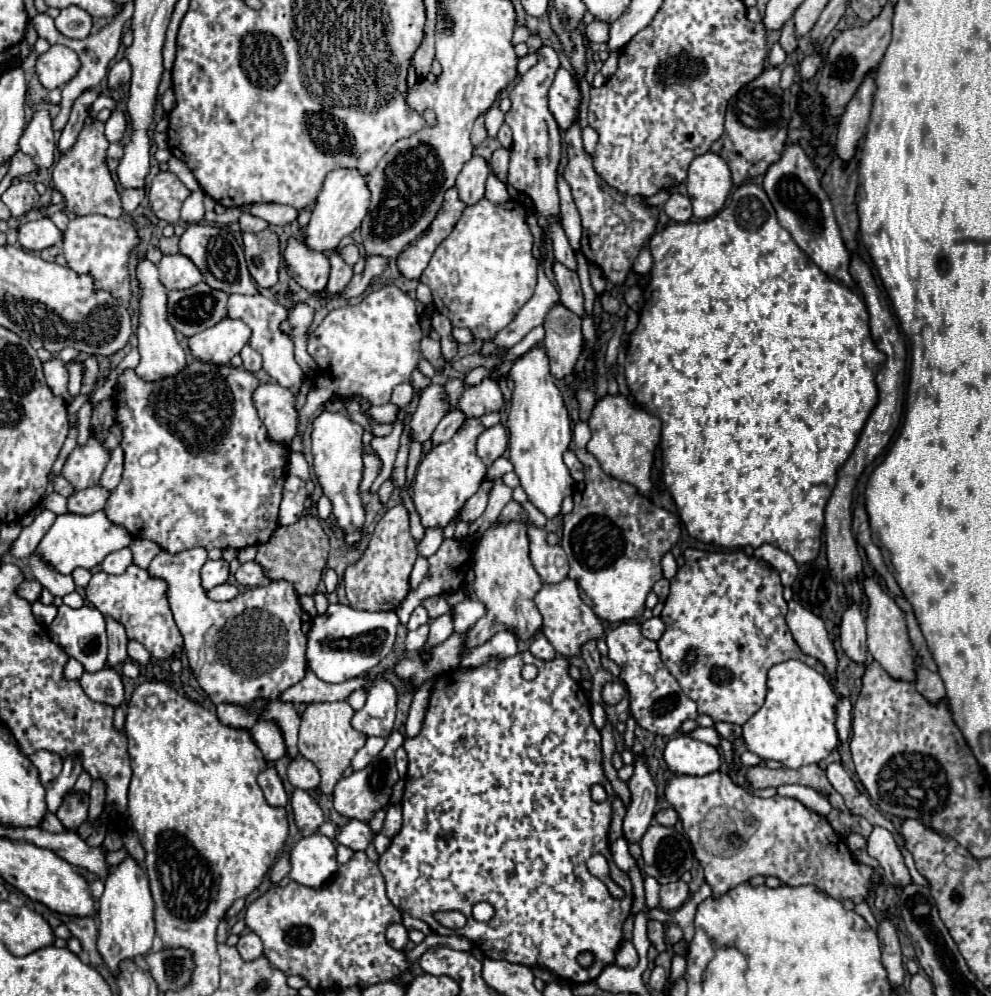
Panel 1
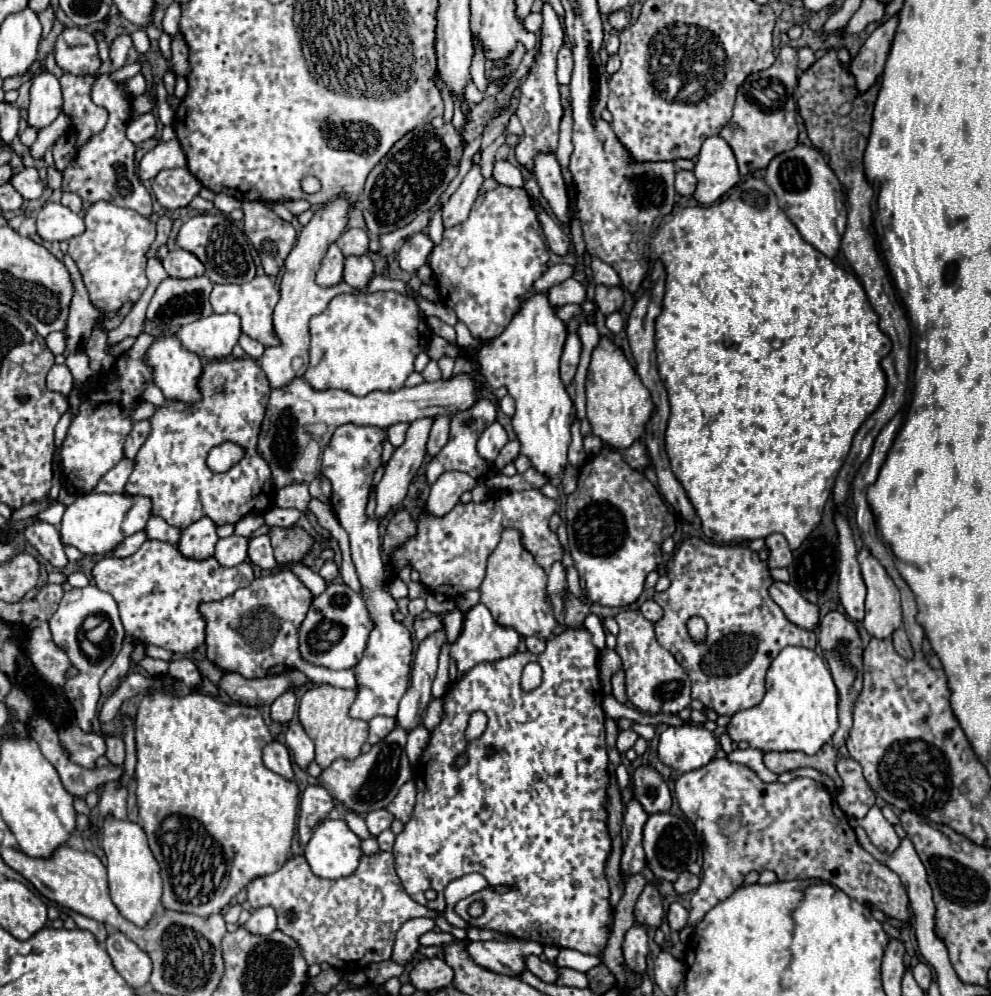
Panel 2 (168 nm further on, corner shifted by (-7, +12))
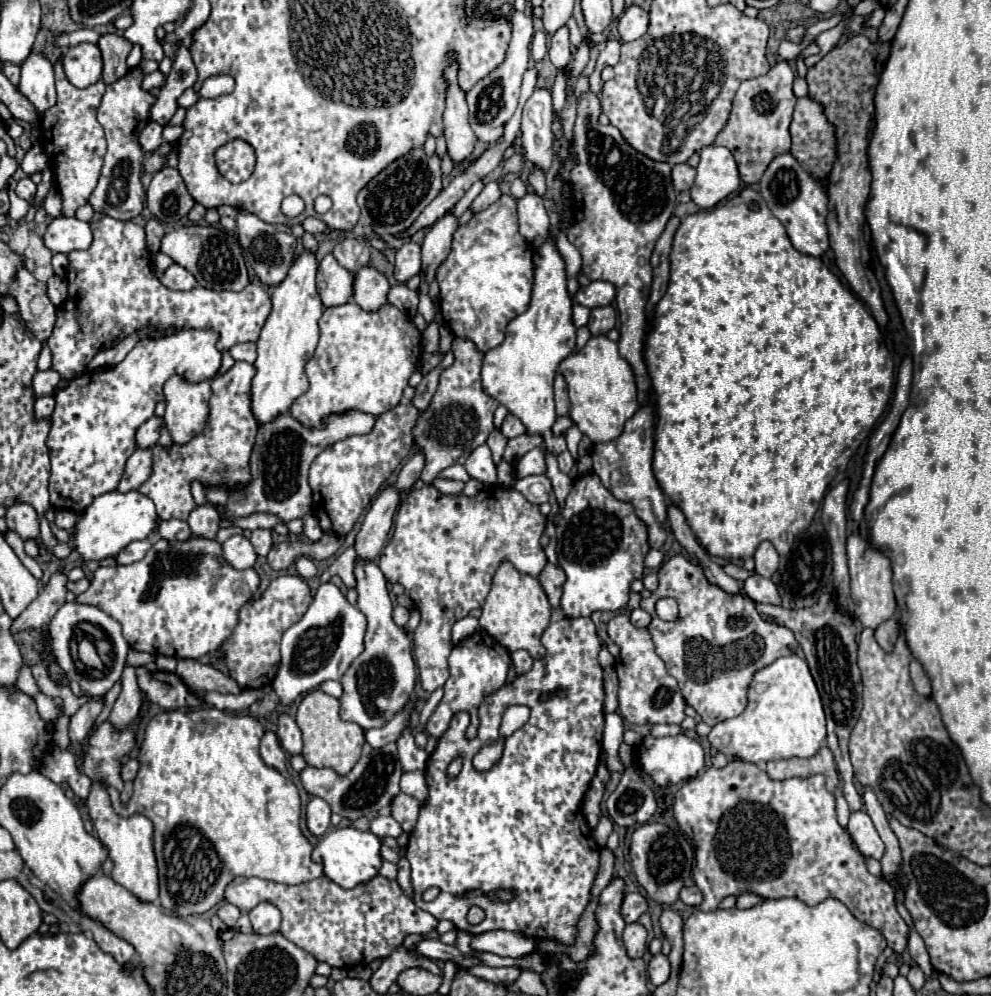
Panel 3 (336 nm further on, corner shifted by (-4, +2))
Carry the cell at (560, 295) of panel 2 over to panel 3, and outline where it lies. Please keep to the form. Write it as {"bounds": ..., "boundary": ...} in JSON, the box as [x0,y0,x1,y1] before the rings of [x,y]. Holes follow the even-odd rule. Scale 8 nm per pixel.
{"bounds":[573,280,615,308],"boundary":[[[595,280],[575,292],[573,304],[581,304],[585,308],[595,308],[595,306],[611,304],[613,298],[615,298],[615,286],[605,280]]]}

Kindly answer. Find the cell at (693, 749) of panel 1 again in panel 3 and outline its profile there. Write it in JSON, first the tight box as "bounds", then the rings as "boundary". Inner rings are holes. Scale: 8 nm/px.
{"bounds":[639,734,705,786],"boundary":[[[677,734],[677,736],[665,736],[665,738],[655,738],[655,736],[647,736],[643,738],[641,746],[639,746],[639,768],[645,770],[655,784],[659,786],[671,786],[671,784],[679,784],[683,780],[689,780],[693,776],[697,776],[697,772],[705,766],[705,750],[701,748],[701,744],[685,734]]]}

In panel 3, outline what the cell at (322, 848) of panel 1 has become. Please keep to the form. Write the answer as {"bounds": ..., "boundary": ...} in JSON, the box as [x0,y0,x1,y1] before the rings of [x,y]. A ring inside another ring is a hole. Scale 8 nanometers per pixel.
{"bounds":[313,826,381,888],"boundary":[[[353,826],[345,828],[333,828],[329,830],[319,844],[313,848],[313,862],[323,866],[323,874],[329,876],[337,886],[341,888],[355,888],[361,882],[371,880],[379,866],[381,866],[381,856],[379,856],[379,838],[371,832],[361,832]]]}

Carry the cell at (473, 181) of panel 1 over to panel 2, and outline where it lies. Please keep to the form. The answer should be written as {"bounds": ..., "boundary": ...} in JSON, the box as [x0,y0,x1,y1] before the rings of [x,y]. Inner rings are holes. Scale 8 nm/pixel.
{"bounds":[442,166,484,228],"boundary":[[[472,166],[472,170],[466,174],[464,182],[460,188],[450,196],[450,200],[442,208],[442,218],[444,218],[444,228],[452,228],[460,222],[464,222],[470,214],[470,208],[478,196],[478,190],[482,186],[484,178],[480,174],[478,166]]]}

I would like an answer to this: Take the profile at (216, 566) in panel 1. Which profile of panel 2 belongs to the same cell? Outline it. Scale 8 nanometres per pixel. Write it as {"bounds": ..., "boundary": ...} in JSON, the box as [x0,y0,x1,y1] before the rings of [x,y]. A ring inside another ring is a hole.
{"bounds":[216,536,248,566],"boundary":[[[228,536],[228,538],[220,538],[216,542],[216,560],[222,566],[236,566],[240,562],[248,560],[248,538],[244,536]]]}

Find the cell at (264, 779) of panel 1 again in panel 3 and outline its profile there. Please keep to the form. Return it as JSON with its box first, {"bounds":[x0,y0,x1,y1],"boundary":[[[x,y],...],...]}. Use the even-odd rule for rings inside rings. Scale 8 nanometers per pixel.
{"bounds":[261,732,287,772],"boundary":[[[265,732],[263,740],[261,740],[261,758],[265,764],[269,764],[271,768],[277,768],[277,772],[285,772],[287,768],[287,754],[281,748],[277,736],[273,732]]]}

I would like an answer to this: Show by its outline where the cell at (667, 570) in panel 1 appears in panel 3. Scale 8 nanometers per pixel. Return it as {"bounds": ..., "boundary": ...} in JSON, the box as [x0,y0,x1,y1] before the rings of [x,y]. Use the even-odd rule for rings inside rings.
{"bounds":[645,548,663,570],"boundary":[[[651,548],[649,554],[647,554],[647,558],[645,558],[645,566],[647,566],[649,570],[655,570],[655,568],[661,566],[661,562],[663,562],[663,550]]]}

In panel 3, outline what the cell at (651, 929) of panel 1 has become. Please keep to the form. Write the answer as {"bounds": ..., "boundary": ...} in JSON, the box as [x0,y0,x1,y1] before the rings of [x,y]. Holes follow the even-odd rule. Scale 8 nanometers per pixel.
{"bounds":[621,892,647,924],"boundary":[[[627,892],[625,900],[623,900],[623,906],[621,906],[623,920],[627,924],[637,922],[645,912],[647,912],[647,900],[645,900],[645,896],[639,894],[639,892]]]}

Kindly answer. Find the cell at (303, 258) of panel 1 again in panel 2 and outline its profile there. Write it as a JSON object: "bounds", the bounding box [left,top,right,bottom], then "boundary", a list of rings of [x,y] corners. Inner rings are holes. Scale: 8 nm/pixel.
{"bounds":[316,244,344,286],"boundary":[[[332,244],[322,260],[316,282],[320,286],[336,286],[342,282],[342,272],[344,272],[344,254],[336,244]]]}

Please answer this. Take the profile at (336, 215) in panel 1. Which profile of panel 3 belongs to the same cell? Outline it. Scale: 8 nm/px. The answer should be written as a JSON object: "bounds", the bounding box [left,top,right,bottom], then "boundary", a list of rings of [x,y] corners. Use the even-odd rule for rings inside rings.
{"bounds":[253,250,323,424],"boundary":[[[303,250],[291,264],[287,278],[275,288],[271,300],[273,310],[261,330],[257,340],[257,360],[255,360],[255,378],[253,378],[253,414],[259,424],[271,422],[279,412],[287,412],[295,398],[307,392],[309,382],[305,376],[305,362],[313,356],[319,340],[317,322],[323,314],[321,298],[315,290],[317,274],[317,254],[313,250]]]}

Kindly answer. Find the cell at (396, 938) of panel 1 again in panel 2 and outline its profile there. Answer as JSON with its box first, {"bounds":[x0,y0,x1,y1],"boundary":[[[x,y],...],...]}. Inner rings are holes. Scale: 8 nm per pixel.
{"bounds":[392,918,434,966],"boundary":[[[412,918],[412,920],[408,920],[396,934],[392,960],[396,964],[402,964],[402,966],[412,962],[412,958],[418,954],[420,936],[433,930],[434,927],[434,920],[430,920],[430,918]]]}

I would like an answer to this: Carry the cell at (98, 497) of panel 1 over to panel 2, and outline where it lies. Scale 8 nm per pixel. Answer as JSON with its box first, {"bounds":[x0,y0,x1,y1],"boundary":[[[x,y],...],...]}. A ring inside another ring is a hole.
{"bounds":[94,458,134,494],"boundary":[[[122,458],[108,474],[104,474],[104,478],[96,484],[94,492],[108,492],[108,494],[122,494],[124,492],[124,486],[134,470],[134,460],[130,458]]]}

